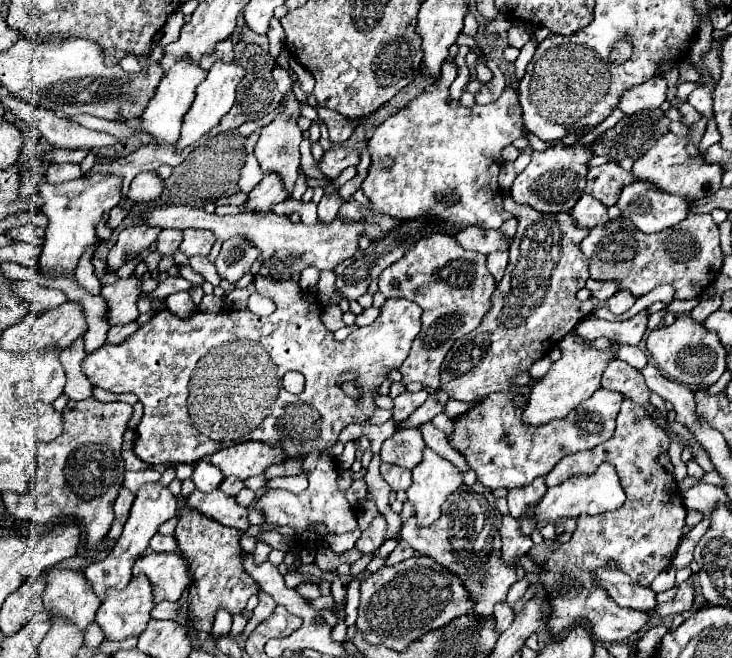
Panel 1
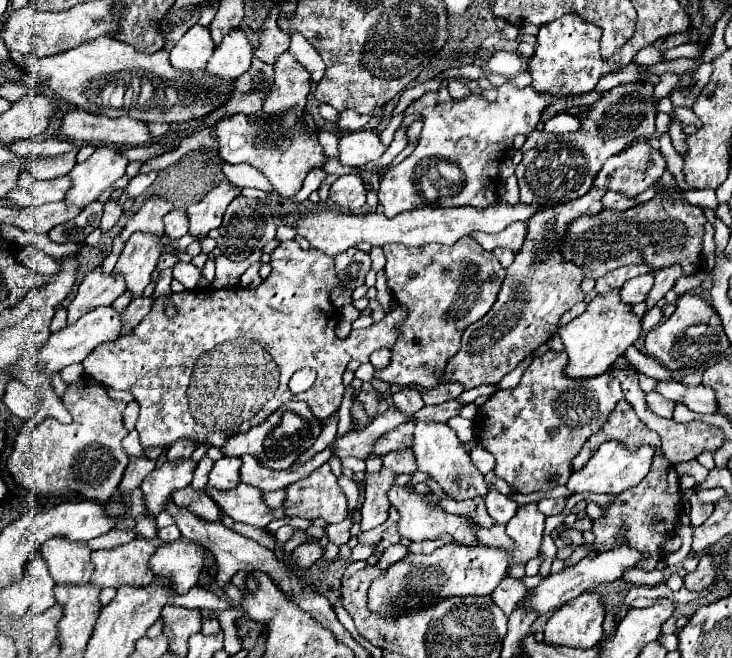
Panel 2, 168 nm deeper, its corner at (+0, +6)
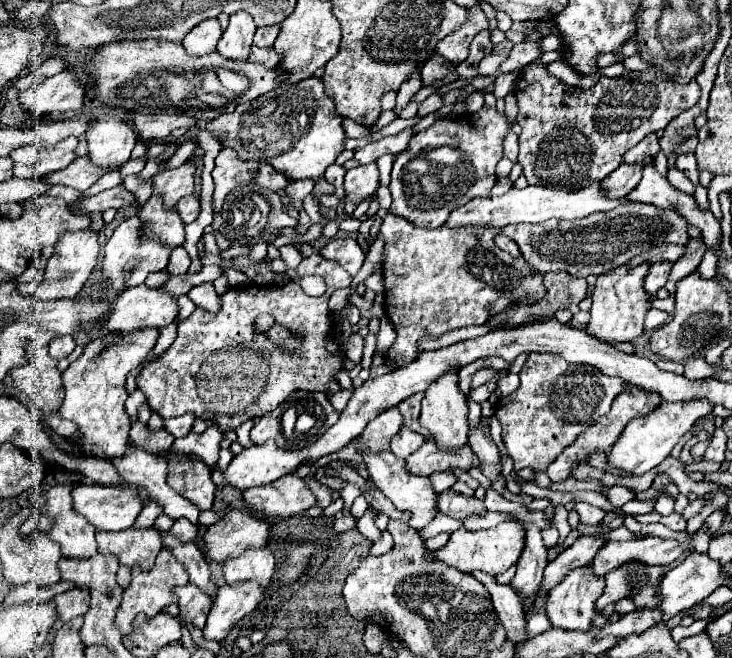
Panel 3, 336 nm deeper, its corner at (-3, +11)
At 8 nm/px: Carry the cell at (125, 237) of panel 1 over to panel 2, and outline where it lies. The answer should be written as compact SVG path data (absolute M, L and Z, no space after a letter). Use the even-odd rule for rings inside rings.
M149 197L141 209L129 217L127 225L123 227L121 239L127 241L131 233L135 231L149 231L155 235L163 235L163 215L167 215L173 209L173 205L161 197Z

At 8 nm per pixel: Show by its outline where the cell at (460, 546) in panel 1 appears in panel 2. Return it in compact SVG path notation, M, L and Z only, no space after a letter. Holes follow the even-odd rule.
M393 485L387 491L387 497L389 497L391 505L399 511L397 525L399 525L399 531L403 537L407 537L411 541L423 541L423 539L437 539L441 533L449 533L455 539L455 543L459 543L459 545L477 545L475 533L471 533L471 525L475 525L471 519L449 515L440 506L430 505L424 495L419 495L413 491L413 487Z

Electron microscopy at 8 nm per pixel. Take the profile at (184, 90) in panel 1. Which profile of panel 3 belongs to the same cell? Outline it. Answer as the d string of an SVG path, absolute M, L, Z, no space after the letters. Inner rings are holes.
M204 20L186 34L186 38L182 40L182 46L186 54L210 54L216 50L220 36L222 36L222 30L218 20Z

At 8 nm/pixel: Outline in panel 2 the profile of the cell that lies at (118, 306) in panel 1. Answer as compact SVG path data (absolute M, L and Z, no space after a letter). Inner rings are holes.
M137 231L129 237L113 273L123 273L133 297L139 297L151 283L151 273L157 269L157 261L167 247L173 247L167 235L157 237Z

